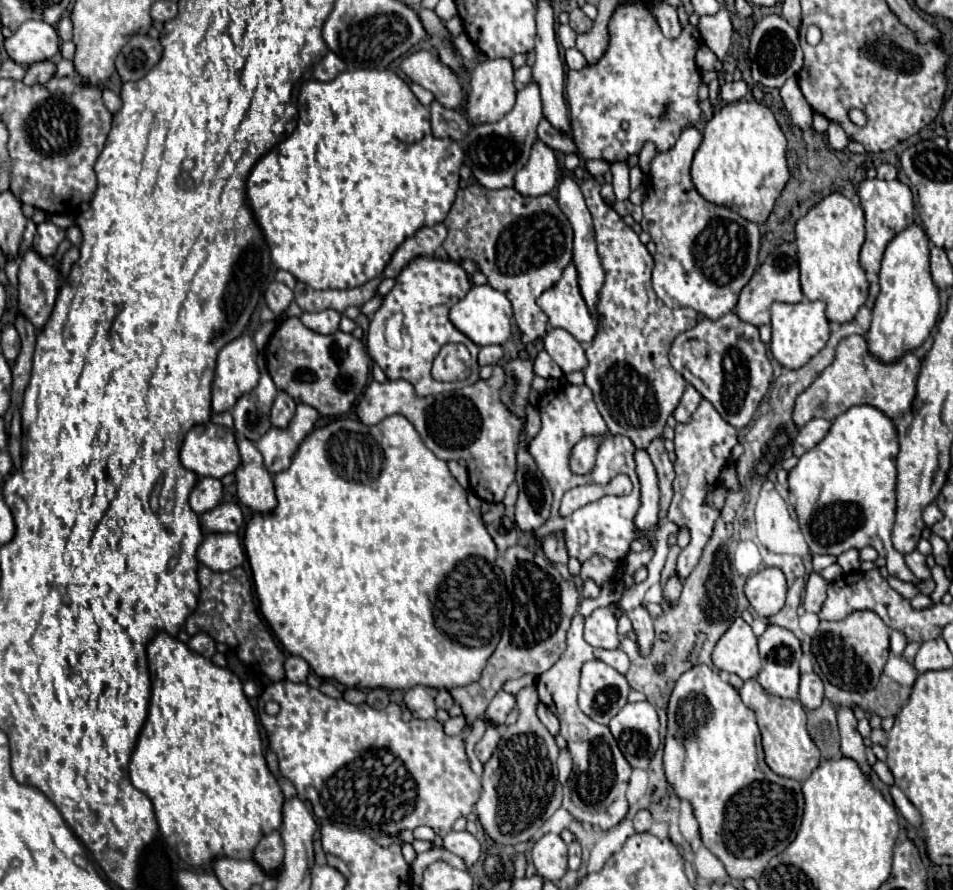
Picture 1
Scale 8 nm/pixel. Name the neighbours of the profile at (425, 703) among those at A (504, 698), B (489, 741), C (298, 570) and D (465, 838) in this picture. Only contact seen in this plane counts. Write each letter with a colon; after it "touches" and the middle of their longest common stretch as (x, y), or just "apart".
A: apart
B: apart
C: touches (414, 686)
D: apart

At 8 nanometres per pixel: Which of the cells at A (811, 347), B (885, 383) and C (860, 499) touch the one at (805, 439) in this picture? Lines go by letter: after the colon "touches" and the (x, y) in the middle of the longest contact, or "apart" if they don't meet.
A: apart
B: touches (816, 417)
C: touches (817, 443)

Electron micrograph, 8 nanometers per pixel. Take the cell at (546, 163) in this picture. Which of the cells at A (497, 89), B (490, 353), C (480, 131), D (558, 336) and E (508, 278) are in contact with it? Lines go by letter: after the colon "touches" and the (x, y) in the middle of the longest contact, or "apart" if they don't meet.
A: apart
B: apart
C: touches (524, 164)
D: apart
E: touches (531, 195)

